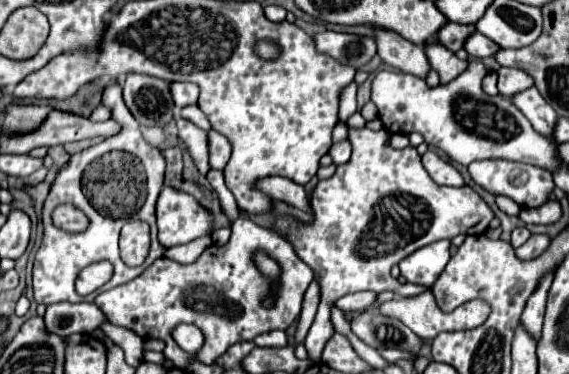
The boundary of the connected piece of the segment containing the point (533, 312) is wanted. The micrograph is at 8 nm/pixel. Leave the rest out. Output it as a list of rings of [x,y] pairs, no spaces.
[[[549,273],[549,277],[543,279],[543,283],[539,283],[539,289],[535,289],[535,293],[529,297],[525,311],[521,315],[521,325],[525,327],[525,331],[539,341],[541,339],[541,325],[543,325],[543,313],[545,313],[545,299],[547,299],[547,289],[553,281],[553,273]]]

